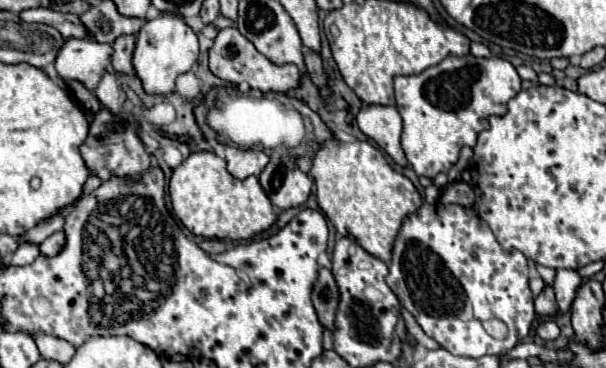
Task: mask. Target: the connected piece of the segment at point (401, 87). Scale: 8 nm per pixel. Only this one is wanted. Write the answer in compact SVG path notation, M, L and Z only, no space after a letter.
M447 55L437 65L427 67L417 75L395 77L395 103L397 111L403 119L403 135L401 147L407 157L407 163L419 177L433 179L437 173L447 173L459 159L461 147L473 147L477 135L487 127L489 115L503 115L505 103L521 91L521 77L515 67L501 57L473 57L473 55Z

